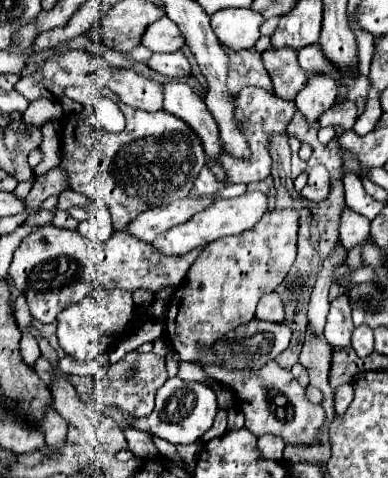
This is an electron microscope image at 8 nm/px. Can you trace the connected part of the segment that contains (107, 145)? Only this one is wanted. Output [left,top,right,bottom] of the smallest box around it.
[61,97,207,231]

